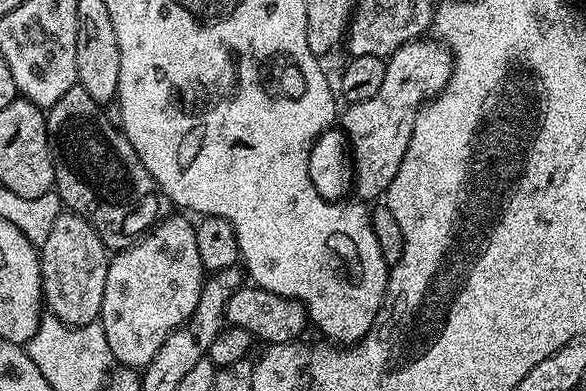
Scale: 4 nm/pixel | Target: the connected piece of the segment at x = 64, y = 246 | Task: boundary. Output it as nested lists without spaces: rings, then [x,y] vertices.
[[[62,211],[39,248],[38,258],[43,302],[52,317],[69,326],[86,326],[96,321],[101,315],[103,293],[106,292],[110,255],[93,226],[72,211]]]

